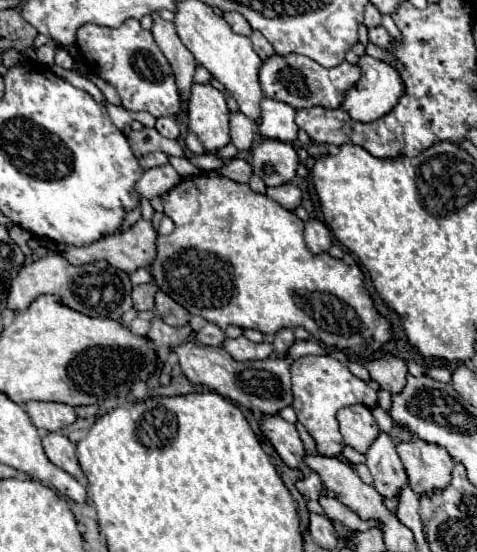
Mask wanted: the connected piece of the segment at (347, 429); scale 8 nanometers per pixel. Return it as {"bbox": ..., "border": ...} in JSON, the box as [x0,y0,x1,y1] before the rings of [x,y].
{"bbox":[340,404,380,454],"border":[[[360,404],[352,408],[342,408],[340,410],[340,432],[344,436],[346,446],[352,446],[354,450],[366,454],[370,444],[378,438],[380,428],[376,418],[372,416],[370,408],[364,408]]]}

